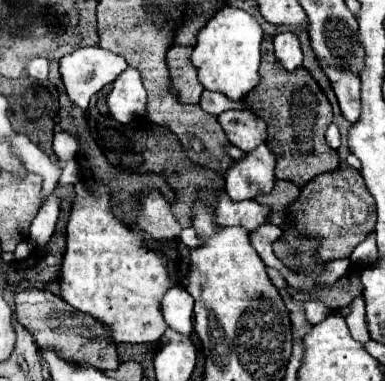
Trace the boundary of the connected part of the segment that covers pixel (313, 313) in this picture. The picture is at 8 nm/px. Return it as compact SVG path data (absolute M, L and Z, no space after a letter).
M307 301L307 303L303 303L303 309L305 309L307 319L309 319L311 325L319 323L321 319L325 319L329 315L329 309L323 303L319 303L319 301Z

